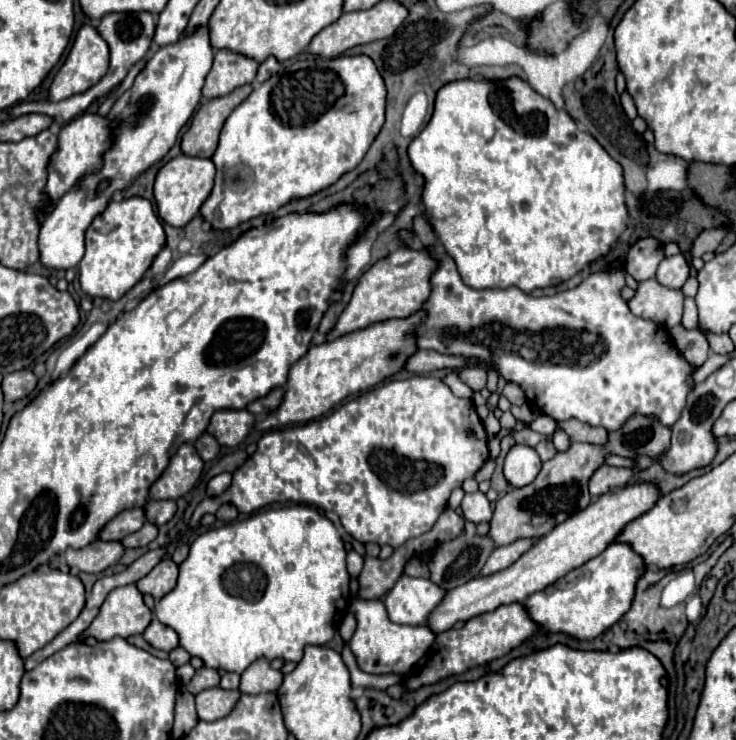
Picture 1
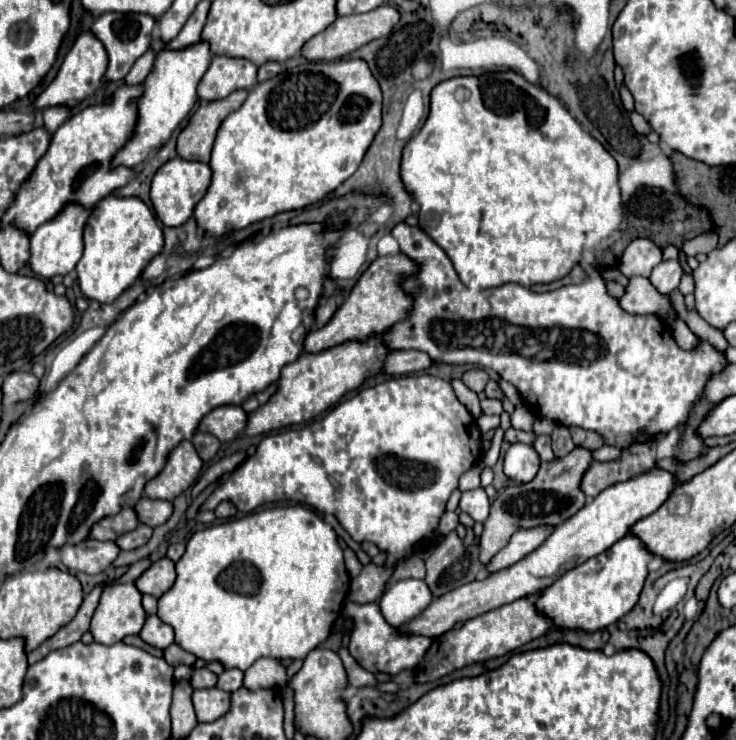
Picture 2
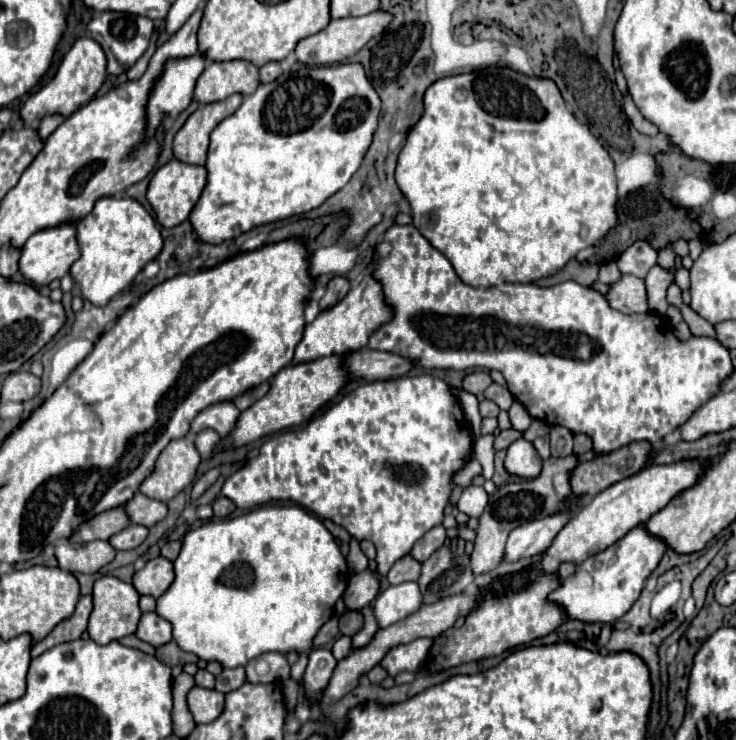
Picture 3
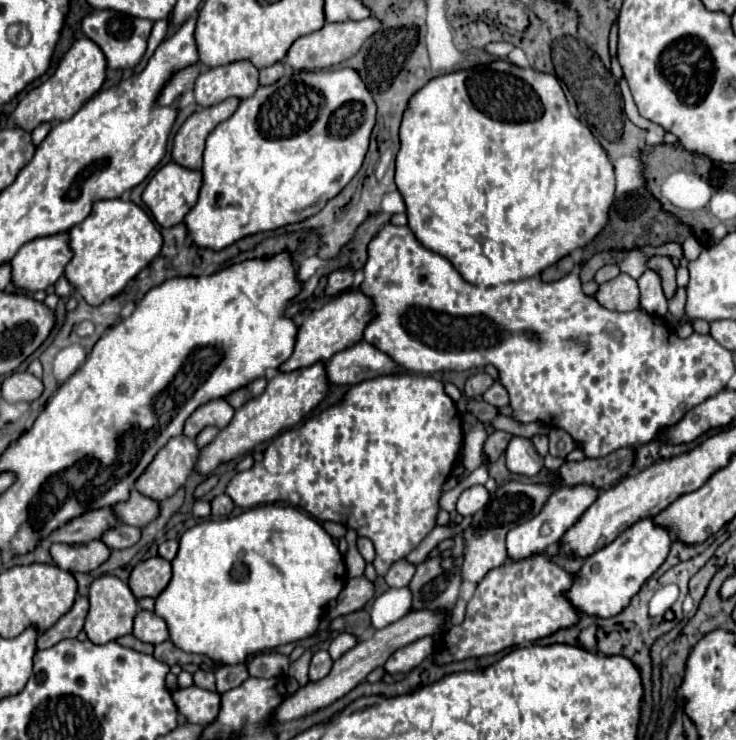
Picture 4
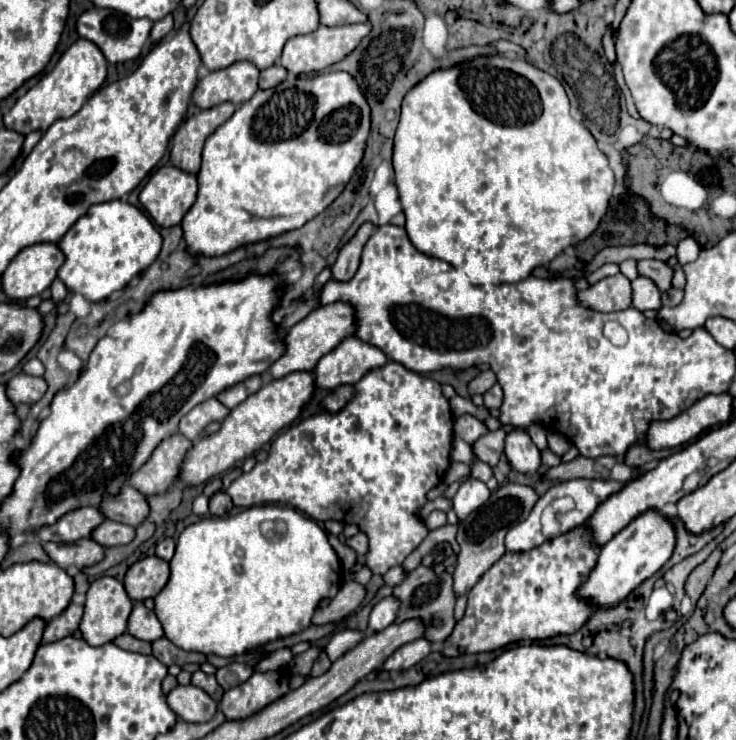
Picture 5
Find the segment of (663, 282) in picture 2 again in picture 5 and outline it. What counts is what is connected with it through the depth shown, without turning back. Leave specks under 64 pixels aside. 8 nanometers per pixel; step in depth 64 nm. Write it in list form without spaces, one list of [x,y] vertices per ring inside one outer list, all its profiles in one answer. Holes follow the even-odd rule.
[[[638,276],[634,282],[632,282],[632,300],[634,300],[634,308],[640,310],[640,312],[646,312],[646,310],[660,310],[662,308],[662,292],[658,290],[658,286],[646,278],[646,276]]]

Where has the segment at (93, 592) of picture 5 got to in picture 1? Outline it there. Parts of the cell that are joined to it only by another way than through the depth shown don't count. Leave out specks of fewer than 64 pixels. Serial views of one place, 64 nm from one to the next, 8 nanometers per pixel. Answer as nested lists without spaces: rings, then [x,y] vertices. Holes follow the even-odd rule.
[[[128,584],[114,588],[106,596],[96,620],[80,634],[80,642],[90,636],[96,640],[110,640],[114,636],[130,638],[142,634],[150,622],[152,610],[144,604],[136,584]]]

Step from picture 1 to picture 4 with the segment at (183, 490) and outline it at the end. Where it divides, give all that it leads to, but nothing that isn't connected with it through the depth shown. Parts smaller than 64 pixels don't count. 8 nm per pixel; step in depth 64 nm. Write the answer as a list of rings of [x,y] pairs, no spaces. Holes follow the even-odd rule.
[[[176,436],[156,454],[156,460],[152,460],[144,476],[136,480],[134,488],[156,502],[166,500],[180,486],[184,486],[196,462],[198,448],[194,440],[188,436]]]

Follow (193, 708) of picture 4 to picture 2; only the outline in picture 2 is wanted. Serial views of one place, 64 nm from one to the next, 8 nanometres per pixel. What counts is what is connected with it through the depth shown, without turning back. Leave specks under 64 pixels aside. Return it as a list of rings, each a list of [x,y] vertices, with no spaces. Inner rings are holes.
[[[208,688],[208,690],[194,690],[192,694],[194,710],[198,722],[214,722],[220,716],[224,716],[230,708],[230,694],[220,688]]]

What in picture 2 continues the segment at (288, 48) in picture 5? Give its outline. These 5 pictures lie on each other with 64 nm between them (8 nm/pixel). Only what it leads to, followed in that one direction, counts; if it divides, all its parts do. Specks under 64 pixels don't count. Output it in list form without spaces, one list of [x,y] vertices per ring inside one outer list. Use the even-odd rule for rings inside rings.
[[[382,4],[370,12],[364,14],[350,14],[350,16],[338,16],[336,22],[332,22],[326,30],[322,30],[320,34],[316,34],[314,38],[310,38],[304,48],[302,54],[308,60],[338,60],[350,52],[354,52],[356,48],[376,40],[376,38],[384,38],[392,32],[392,28],[398,24],[400,20],[400,12],[396,8],[392,8],[390,4]]]

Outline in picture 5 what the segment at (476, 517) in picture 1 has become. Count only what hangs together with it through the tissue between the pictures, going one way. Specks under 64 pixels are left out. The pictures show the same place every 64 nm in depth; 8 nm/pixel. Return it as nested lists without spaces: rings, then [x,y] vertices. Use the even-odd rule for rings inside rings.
[[[468,478],[460,486],[460,490],[454,494],[454,498],[452,498],[454,506],[452,508],[458,514],[458,518],[464,520],[468,514],[472,514],[476,508],[480,508],[488,500],[488,496],[490,496],[490,490],[486,488],[484,482]]]

